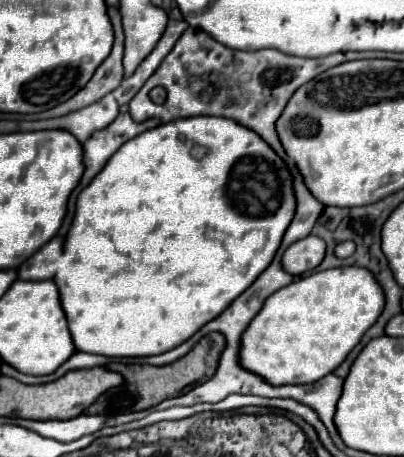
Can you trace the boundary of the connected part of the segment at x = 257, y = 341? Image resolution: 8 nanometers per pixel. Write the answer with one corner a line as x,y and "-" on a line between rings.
339,267
299,277
291,285
267,297
263,309
259,311
259,317
255,317
251,325
247,325
249,329
245,329
241,337
239,365
243,365
243,369
251,369
251,373
259,373
259,377
263,377
263,381
271,385
303,385
319,381
343,363
347,353
359,343
363,333
379,317
383,305
383,289
377,285
375,277
363,267

